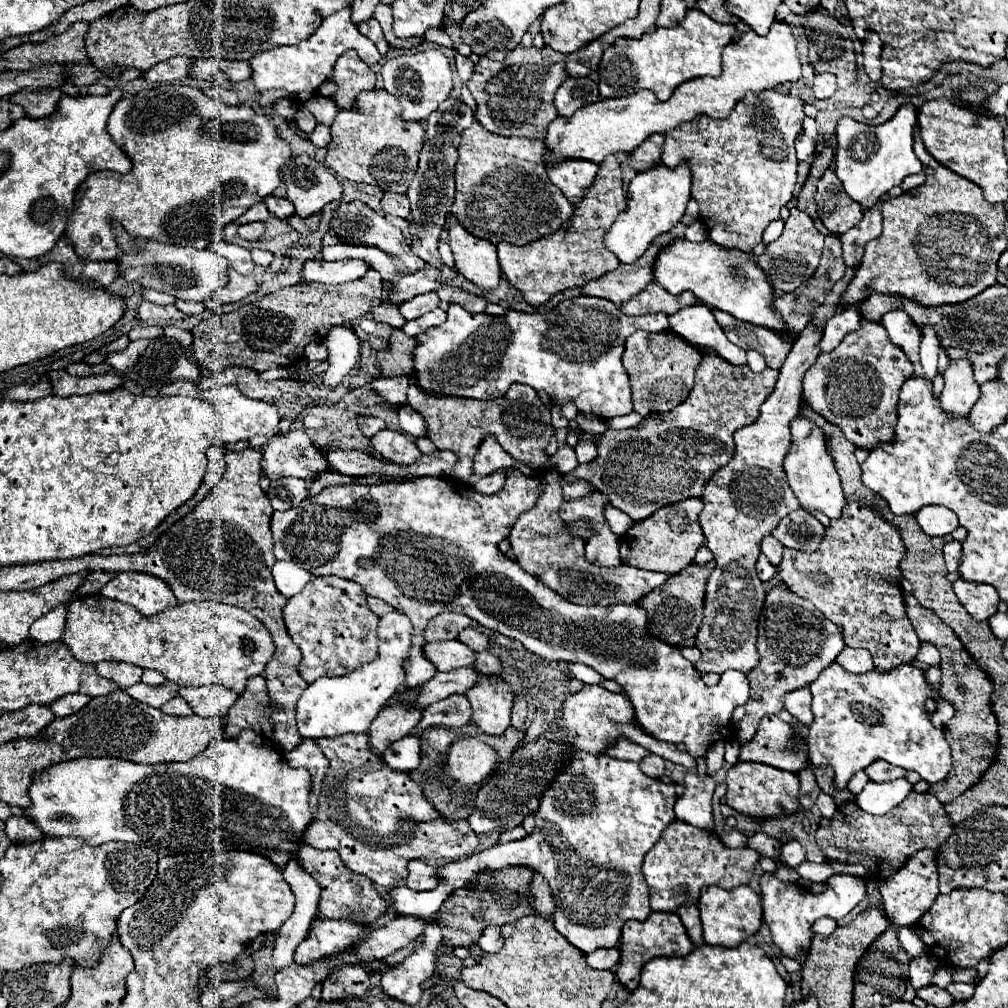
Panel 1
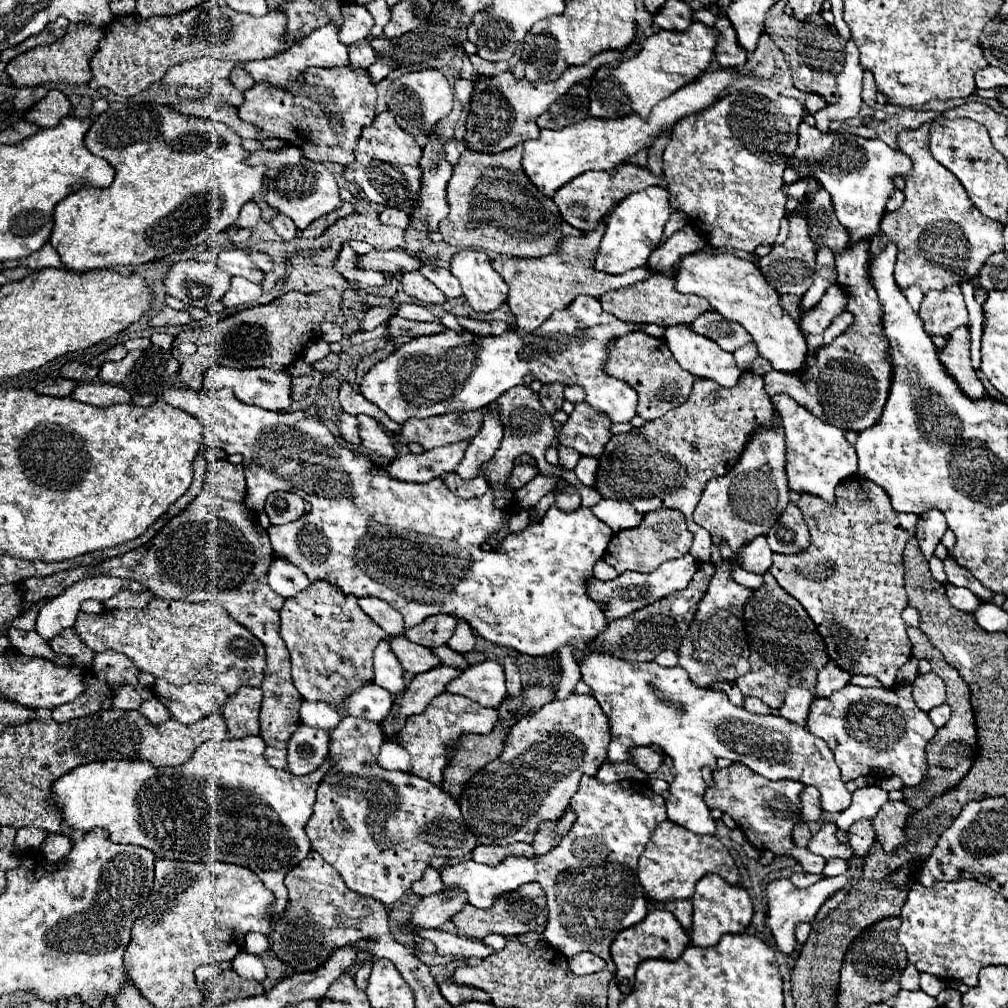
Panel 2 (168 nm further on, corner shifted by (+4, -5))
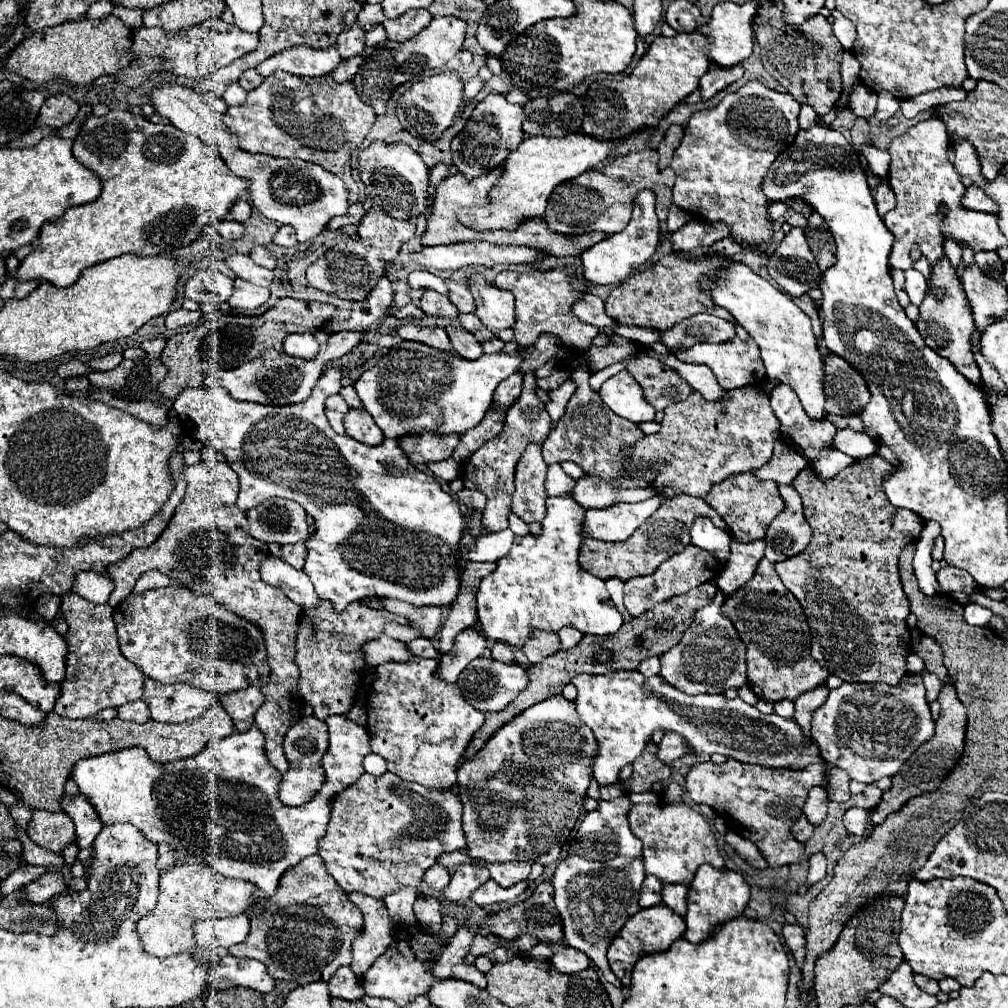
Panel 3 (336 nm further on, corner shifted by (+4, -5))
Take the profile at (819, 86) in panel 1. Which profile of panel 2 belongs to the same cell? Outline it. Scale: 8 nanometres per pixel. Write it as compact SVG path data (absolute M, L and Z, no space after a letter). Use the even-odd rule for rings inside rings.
M809 94L807 100L805 100L805 108L809 110L807 114L815 114L817 110L821 110L821 108L825 108L825 106L827 106L827 102L825 102L819 94Z

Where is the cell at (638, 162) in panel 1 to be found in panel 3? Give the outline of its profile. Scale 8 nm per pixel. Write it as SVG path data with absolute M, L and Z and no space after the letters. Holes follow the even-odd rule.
M669 126L669 128L667 128L667 132L665 132L665 136L663 136L663 140L661 140L659 148L657 148L661 170L669 166L671 156L673 156L673 152L675 152L677 144L681 142L681 138L683 138L683 126Z

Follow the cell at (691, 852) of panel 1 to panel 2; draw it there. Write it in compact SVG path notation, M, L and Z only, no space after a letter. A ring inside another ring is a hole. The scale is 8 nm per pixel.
M665 820L655 828L649 844L645 846L645 852L639 858L637 876L645 888L645 894L661 904L667 900L691 898L697 880L709 872L717 872L727 882L739 882L739 870L719 838L701 836L671 820Z

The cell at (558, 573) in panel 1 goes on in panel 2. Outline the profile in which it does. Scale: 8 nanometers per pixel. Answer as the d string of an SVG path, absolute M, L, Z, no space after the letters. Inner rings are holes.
M685 554L681 558L663 562L657 570L653 570L649 574L625 572L625 574L617 576L615 580L609 580L609 582L601 582L601 580L593 578L589 582L589 596L601 606L607 620L611 622L617 618L625 618L625 616L633 614L635 610L641 610L647 604L653 604L653 602L657 602L657 600L661 600L661 598L665 598L677 590L685 590L687 584L691 582L693 574L697 572L697 568L699 568L699 562L691 554Z

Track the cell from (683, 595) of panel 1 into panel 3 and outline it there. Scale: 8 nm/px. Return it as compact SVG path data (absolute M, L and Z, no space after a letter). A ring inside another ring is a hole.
M705 582L705 584L689 590L689 594L669 598L669 602L661 602L661 606L655 606L651 612L645 612L645 614L633 618L631 622L623 622L623 626L621 626L621 630L617 630L617 634L583 636L583 640L575 648L551 654L543 662L533 664L527 670L529 686L509 706L505 706L505 710L501 710L497 714L493 714L493 712L485 714L487 720L485 720L483 728L477 730L477 734L469 742L469 746L463 754L463 762L473 758L473 754L477 754L477 750L493 736L493 732L497 732L501 726L505 726L505 722L509 722L513 716L521 714L529 706L539 704L541 700L547 700L549 696L561 694L565 684L569 684L575 676L579 676L583 672L587 672L587 674L609 674L609 672L615 672L615 670L635 670L639 666L639 662L643 662L645 658L661 656L667 650L671 650L681 640L681 636L689 628L689 624L693 622L697 608L709 604L713 600L715 592L717 592L715 582Z

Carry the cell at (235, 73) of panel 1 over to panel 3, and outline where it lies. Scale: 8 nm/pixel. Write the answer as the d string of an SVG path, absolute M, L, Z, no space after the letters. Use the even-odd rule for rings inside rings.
M245 70L243 74L241 74L241 78L239 78L239 84L249 92L249 90L253 90L253 88L257 88L259 84L261 84L261 76L255 72L255 70Z

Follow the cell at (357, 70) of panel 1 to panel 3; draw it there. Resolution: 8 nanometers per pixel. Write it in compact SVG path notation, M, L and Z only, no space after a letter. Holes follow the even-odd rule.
M273 72L261 86L247 94L243 106L225 112L225 126L237 136L247 152L265 152L277 158L301 158L339 174L363 144L375 124L375 110L363 102L355 84L333 82L331 74L301 78L287 72Z

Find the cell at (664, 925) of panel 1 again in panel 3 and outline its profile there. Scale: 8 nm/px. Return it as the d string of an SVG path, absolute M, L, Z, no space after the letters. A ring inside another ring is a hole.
M657 904L651 908L639 910L639 914L629 918L629 922L621 928L617 938L609 946L607 958L609 958L609 964L615 972L615 976L621 980L621 984L625 988L629 988L631 986L631 970L633 970L635 962L639 958L643 958L645 954L657 954L657 952L669 950L675 940L683 938L683 934L685 934L685 920L681 916L677 916L673 910L669 910L665 904Z

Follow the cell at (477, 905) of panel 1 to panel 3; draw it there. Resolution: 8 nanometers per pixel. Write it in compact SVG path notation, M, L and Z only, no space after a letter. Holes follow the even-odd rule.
M551 882L537 884L533 888L531 896L525 898L523 902L511 906L507 910L487 914L485 926L489 928L491 934L495 934L499 938L505 938L505 940L513 940L521 934L531 934L531 936L537 936L539 940L563 940L563 926L561 926L559 912L553 904L553 886L551 886Z

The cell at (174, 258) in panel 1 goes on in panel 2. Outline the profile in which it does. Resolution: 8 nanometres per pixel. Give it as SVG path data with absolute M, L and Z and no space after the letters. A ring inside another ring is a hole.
M183 260L171 266L165 276L167 294L183 300L189 306L207 308L223 298L229 290L231 276L213 262Z

